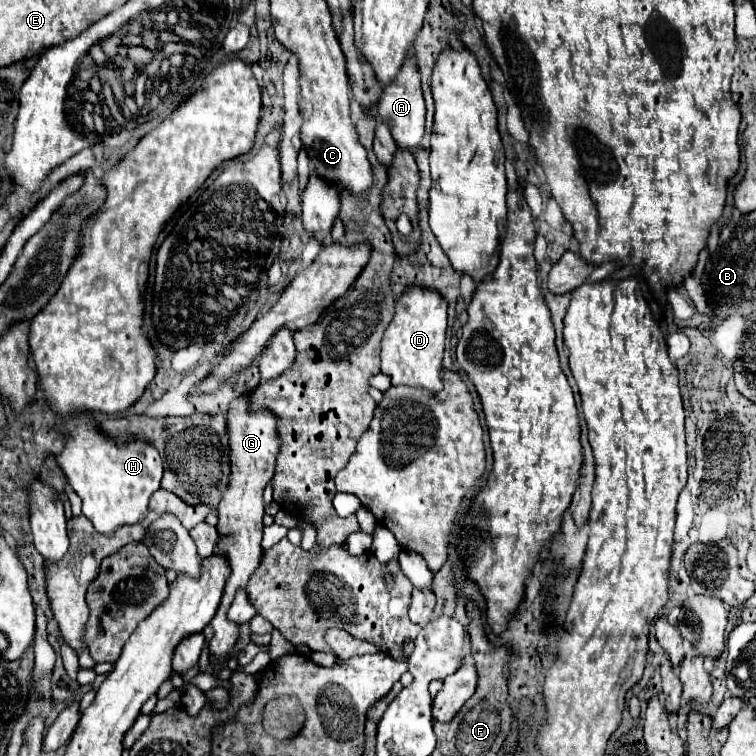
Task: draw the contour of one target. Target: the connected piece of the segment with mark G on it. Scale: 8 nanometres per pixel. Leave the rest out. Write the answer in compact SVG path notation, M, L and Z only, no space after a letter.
M248 395L232 401L228 407L228 413L226 413L226 431L228 431L228 447L230 447L230 477L228 477L228 489L224 491L222 501L218 505L218 525L216 527L220 529L220 533L224 537L218 543L216 553L222 553L228 557L230 577L226 581L218 613L212 619L214 637L210 641L210 655L216 665L226 663L224 657L238 639L240 625L226 619L230 603L232 603L236 591L240 587L246 587L246 581L250 579L254 569L258 569L260 559L262 559L262 549L260 549L262 529L264 529L264 525L260 523L262 515L264 515L262 491L274 475L276 457L278 457L278 449L280 449L276 419L278 417L270 409L254 411L248 405Z

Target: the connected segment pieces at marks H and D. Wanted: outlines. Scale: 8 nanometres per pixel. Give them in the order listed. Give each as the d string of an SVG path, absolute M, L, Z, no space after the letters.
M88 413L70 415L68 419L64 419L64 423L60 427L60 433L64 435L64 447L56 455L56 465L62 469L64 477L70 483L70 487L82 499L82 503L84 503L82 513L88 517L88 521L94 525L94 529L98 533L112 535L114 529L118 529L120 525L132 525L148 513L148 499L154 491L160 489L162 457L160 457L158 449L154 449L154 445L148 445L148 443L142 443L142 441L132 441L132 443L118 445L108 435L102 435L102 429L98 425L100 423Z
M420 285L408 287L394 305L394 317L382 335L380 359L382 373L392 379L394 385L424 387L432 393L442 389L442 355L446 339L446 299L436 289Z

